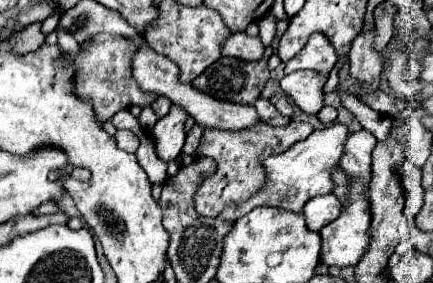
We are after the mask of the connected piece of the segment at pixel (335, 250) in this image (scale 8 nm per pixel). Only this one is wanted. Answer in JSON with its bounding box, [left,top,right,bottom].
[320,129,376,267]

